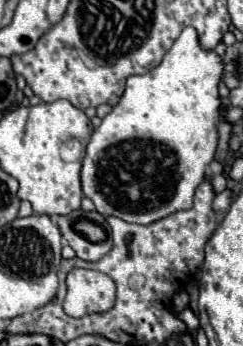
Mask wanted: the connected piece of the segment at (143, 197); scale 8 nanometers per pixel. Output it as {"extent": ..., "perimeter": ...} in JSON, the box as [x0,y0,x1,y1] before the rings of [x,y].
{"extent":[81,27,223,225],"perimeter":[[[185,27],[183,33],[179,35],[179,39],[173,43],[173,47],[165,53],[163,61],[151,69],[149,73],[145,75],[133,75],[127,79],[127,85],[125,85],[125,91],[119,99],[119,103],[113,107],[113,111],[101,121],[101,125],[93,131],[91,135],[91,141],[87,145],[87,153],[85,153],[85,159],[83,159],[83,169],[81,169],[81,187],[83,187],[83,195],[89,197],[93,203],[95,203],[95,209],[105,215],[105,217],[119,217],[127,223],[139,223],[139,225],[149,225],[149,223],[155,223],[175,211],[181,211],[181,209],[191,209],[193,205],[193,195],[195,195],[195,189],[199,187],[199,183],[203,183],[205,179],[205,169],[207,165],[213,161],[215,157],[215,149],[217,149],[217,121],[221,117],[221,97],[219,97],[219,91],[217,91],[217,85],[219,85],[219,79],[223,75],[223,61],[217,53],[213,51],[203,51],[199,47],[199,41],[197,41],[197,31],[193,27]]]}

